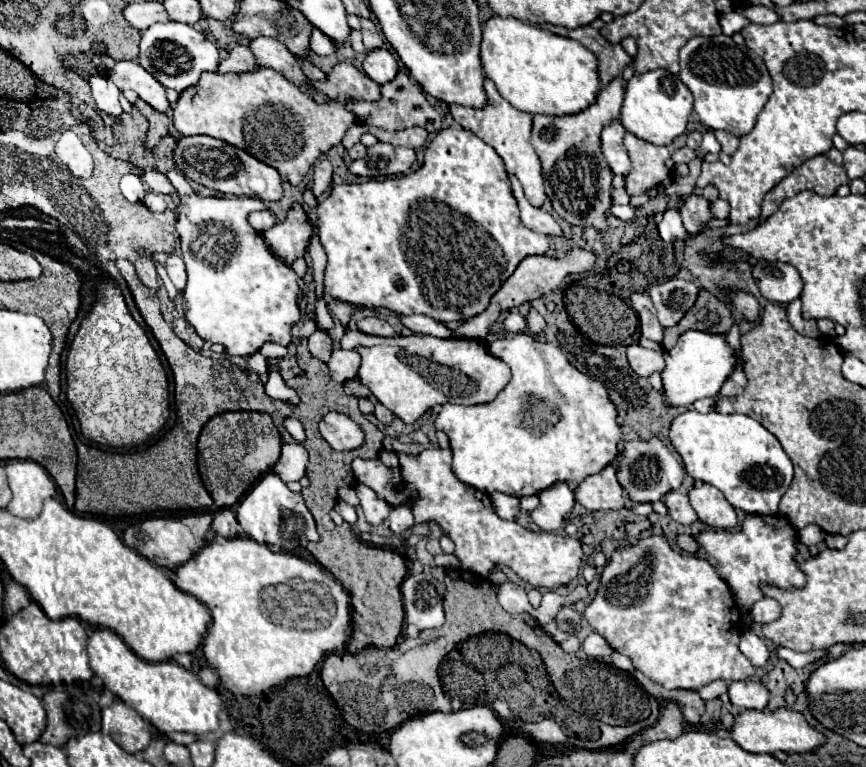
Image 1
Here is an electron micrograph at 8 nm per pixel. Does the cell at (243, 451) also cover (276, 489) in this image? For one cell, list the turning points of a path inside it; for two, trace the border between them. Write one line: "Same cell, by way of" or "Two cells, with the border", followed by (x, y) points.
Two cells, with the border (234, 508), (245, 496), (245, 493), (248, 493), (265, 473), (271, 471)

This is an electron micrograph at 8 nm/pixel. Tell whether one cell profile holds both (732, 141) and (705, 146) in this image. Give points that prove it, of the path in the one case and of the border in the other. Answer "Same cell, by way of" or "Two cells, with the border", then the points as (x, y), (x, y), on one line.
Two cells, with the border (714, 131), (714, 134), (716, 135), (716, 138), (718, 139), (718, 142), (721, 146), (721, 154)

